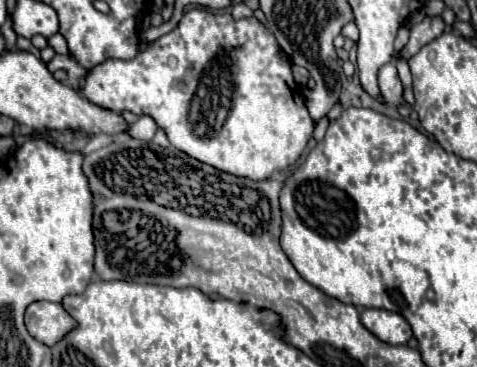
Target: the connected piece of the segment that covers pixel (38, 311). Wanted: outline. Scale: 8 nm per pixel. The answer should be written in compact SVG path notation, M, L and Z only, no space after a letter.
M35 302L25 312L25 326L33 338L51 346L67 336L71 328L75 328L75 320L67 316L61 304Z

